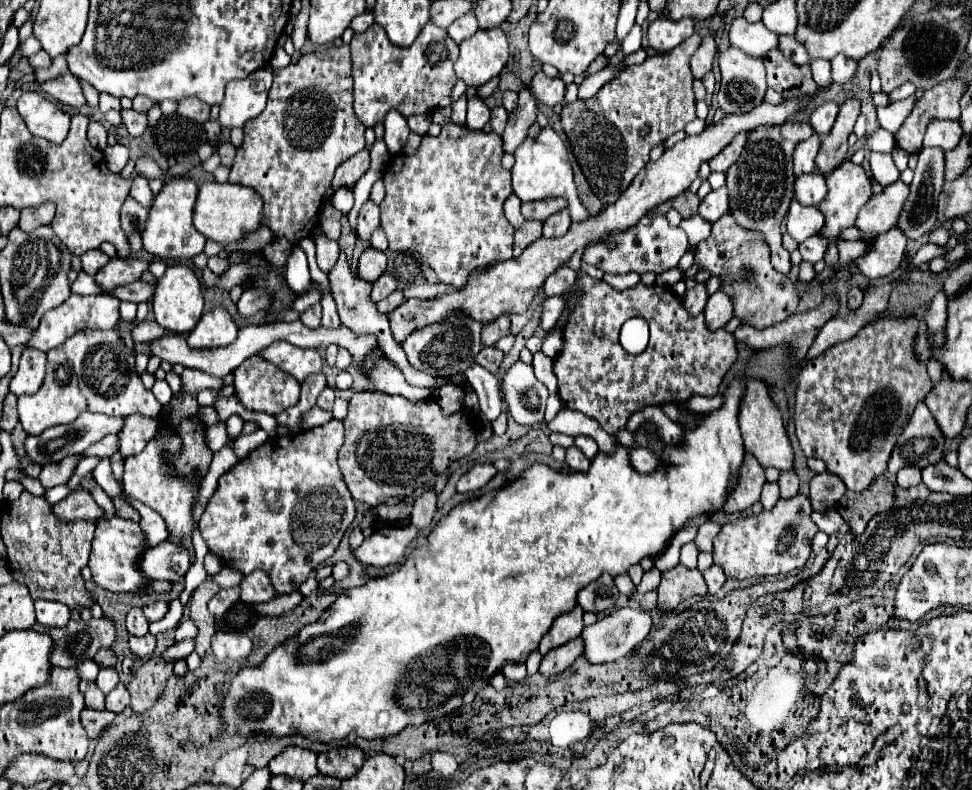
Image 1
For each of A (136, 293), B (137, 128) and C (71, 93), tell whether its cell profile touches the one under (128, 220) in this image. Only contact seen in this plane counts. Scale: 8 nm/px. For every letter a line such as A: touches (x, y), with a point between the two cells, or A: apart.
A: apart
B: apart
C: apart

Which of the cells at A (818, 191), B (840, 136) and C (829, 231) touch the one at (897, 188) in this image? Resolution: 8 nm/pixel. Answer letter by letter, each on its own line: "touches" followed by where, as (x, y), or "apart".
A: apart
B: apart
C: touches (860, 209)

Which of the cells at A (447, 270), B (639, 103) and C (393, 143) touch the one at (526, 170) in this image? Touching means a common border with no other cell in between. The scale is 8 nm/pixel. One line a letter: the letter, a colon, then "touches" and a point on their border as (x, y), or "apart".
A: touches (511, 182)
B: touches (568, 147)
C: apart

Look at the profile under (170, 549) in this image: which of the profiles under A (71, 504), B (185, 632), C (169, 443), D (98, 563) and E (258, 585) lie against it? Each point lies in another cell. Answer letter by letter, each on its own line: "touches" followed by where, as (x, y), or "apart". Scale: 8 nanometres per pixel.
A: apart
B: apart
C: touches (178, 541)
D: touches (138, 568)
E: apart

